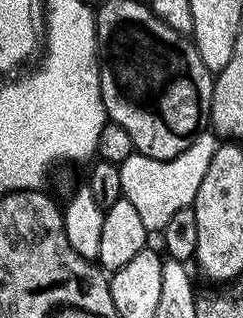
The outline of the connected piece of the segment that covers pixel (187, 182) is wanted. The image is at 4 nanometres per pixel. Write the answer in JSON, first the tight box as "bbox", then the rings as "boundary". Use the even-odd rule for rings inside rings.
{"bbox":[120,133,219,233],"boundary":[[[199,133],[192,145],[184,149],[184,153],[171,159],[153,159],[133,153],[120,164],[122,198],[132,201],[132,206],[136,208],[136,213],[140,213],[140,221],[144,221],[147,232],[162,233],[177,212],[193,204],[196,189],[200,189],[200,181],[204,181],[204,173],[208,173],[208,165],[212,161],[212,153],[219,145],[219,140],[213,134],[206,134]]]}

